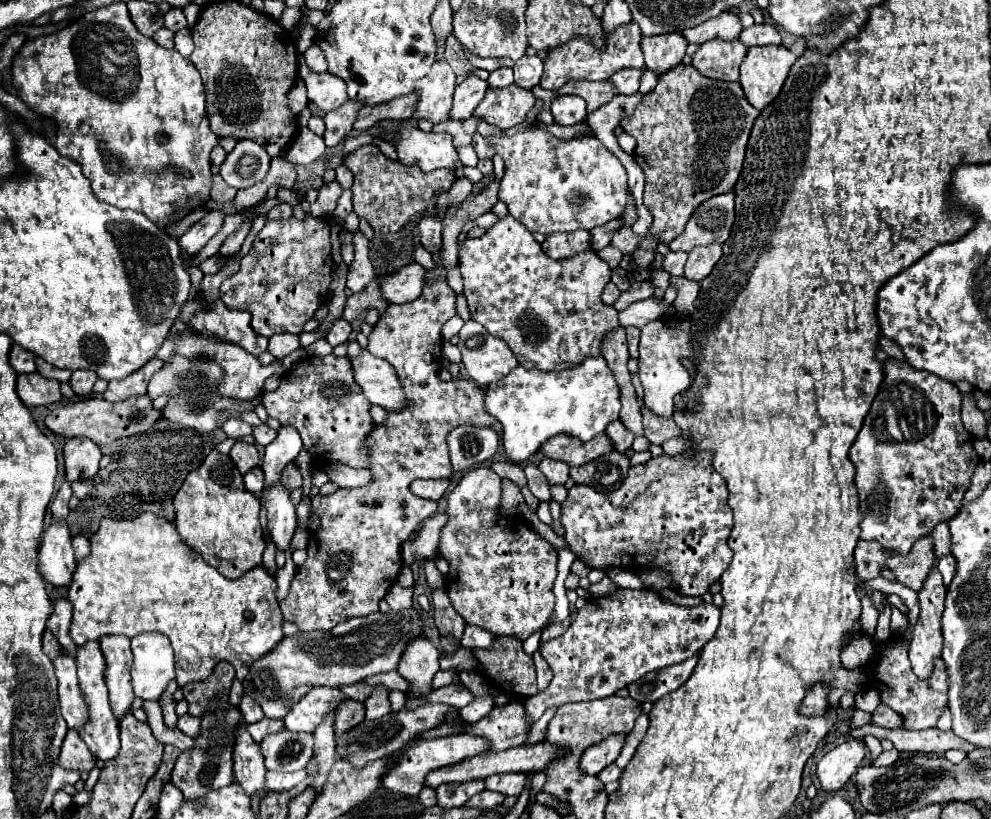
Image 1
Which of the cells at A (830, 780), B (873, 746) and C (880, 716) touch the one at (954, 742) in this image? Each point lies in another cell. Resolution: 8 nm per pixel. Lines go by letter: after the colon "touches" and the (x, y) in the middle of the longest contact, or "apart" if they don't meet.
A: touches (855, 738)
B: touches (872, 735)
C: touches (886, 727)

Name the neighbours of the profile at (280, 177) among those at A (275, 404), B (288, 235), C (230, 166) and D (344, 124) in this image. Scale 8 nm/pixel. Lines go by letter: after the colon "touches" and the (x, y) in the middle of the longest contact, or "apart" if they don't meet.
A: apart
B: apart
C: touches (266, 172)
D: apart

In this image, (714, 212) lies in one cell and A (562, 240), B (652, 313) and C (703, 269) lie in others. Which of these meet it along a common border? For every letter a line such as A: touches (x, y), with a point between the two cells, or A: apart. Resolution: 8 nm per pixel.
A: apart
B: apart
C: touches (705, 245)

